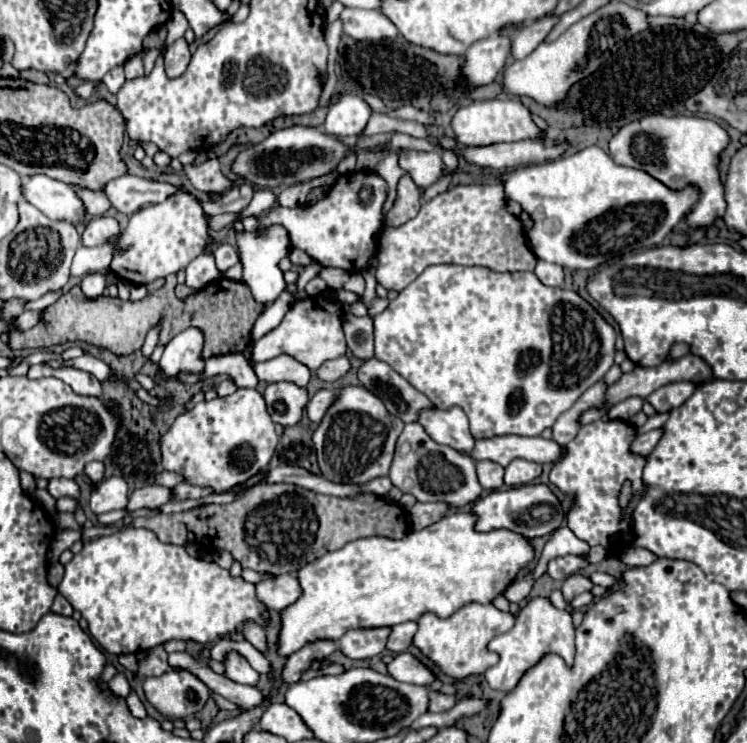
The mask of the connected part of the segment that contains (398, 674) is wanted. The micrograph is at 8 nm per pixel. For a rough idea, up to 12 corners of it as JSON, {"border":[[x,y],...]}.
{"border":[[399,653],[387,665],[397,681],[425,685],[433,673],[411,653]]}

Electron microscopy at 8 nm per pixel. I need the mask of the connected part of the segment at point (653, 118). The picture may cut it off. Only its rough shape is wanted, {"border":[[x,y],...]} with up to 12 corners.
{"border":[[655,113],[609,141],[619,165],[671,189],[695,183],[687,215],[709,229],[727,209],[711,119]]}

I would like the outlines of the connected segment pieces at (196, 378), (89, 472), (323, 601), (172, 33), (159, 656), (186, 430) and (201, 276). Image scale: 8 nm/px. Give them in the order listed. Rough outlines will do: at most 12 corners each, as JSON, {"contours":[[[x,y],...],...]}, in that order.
{"contours":[[[241,353],[211,357],[203,373],[177,373],[185,385],[231,377],[237,387],[259,381]],[[103,463],[85,465],[85,475],[99,483],[103,479]],[[445,515],[297,571],[279,655],[491,603],[525,537]],[[173,11],[167,25],[167,39],[161,47],[165,55],[167,47],[181,39],[189,27],[181,11]],[[163,645],[143,653],[135,677],[167,673]],[[257,389],[201,401],[161,437],[167,471],[221,493],[279,435]],[[211,253],[187,265],[185,285],[203,289],[219,275]]]}

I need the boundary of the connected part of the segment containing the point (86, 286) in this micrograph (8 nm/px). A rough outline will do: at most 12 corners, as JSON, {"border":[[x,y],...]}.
{"border":[[89,273],[81,281],[87,299],[105,291],[105,275]]}

